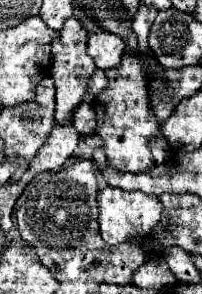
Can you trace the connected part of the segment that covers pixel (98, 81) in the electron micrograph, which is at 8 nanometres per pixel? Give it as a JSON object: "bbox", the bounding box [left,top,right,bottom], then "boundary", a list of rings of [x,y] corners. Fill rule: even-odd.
{"bbox":[84,69,108,103],"boundary":[[[98,69],[98,71],[92,75],[92,81],[90,81],[90,85],[88,85],[88,91],[86,91],[86,95],[84,95],[84,101],[90,103],[100,91],[104,91],[106,85],[108,85],[108,79],[106,79],[104,71]]]}

